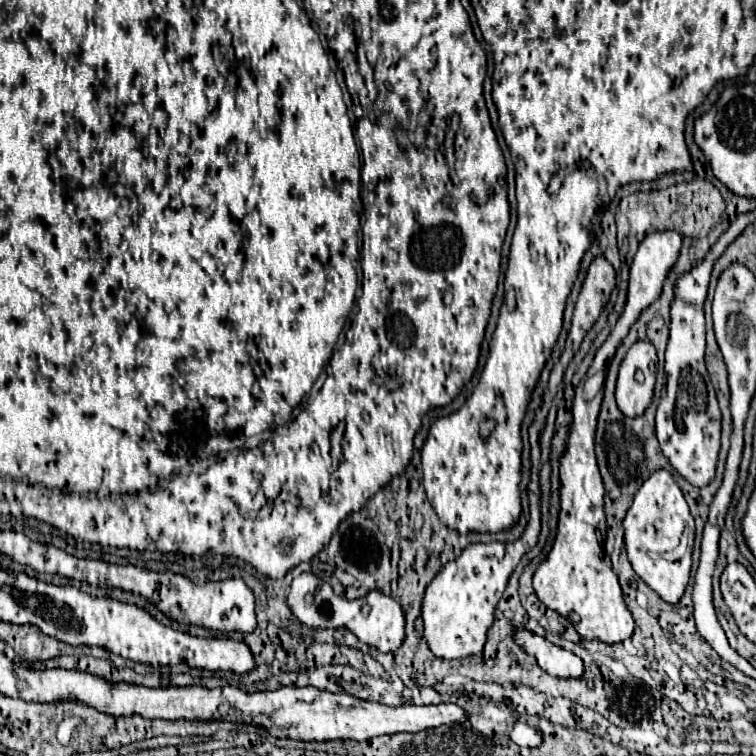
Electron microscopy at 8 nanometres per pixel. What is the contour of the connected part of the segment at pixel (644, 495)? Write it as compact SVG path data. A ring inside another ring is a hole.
M656 470L650 478L640 486L634 496L634 502L624 518L624 544L628 552L628 560L634 572L668 604L676 604L690 578L692 566L692 544L694 544L694 518L684 500L682 490L678 488L674 476L666 470ZM682 538L686 538L686 550L680 558L672 558L672 552L680 546Z

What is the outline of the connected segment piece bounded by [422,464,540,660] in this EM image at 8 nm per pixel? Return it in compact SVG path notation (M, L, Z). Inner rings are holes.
M540 464L532 472L532 482L528 486L530 498L530 522L520 540L512 544L490 542L468 546L454 562L448 562L442 572L428 584L424 602L422 602L422 618L424 618L424 638L434 656L444 660L466 658L482 654L486 632L494 622L494 610L502 592L512 576L514 568L520 564L522 556L538 544L540 536L540 480L538 480Z

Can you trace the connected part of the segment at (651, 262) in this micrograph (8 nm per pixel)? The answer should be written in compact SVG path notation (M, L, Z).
M674 230L652 232L652 234L648 234L648 236L642 240L642 244L640 244L640 248L638 248L638 252L636 252L636 256L634 256L634 260L632 260L632 266L630 266L628 302L626 302L626 308L624 308L624 312L620 314L620 318L618 318L614 330L610 332L610 336L606 338L606 342L604 342L604 344L600 346L600 350L596 352L596 360L598 360L598 362L608 364L608 362L614 358L616 348L622 344L622 340L624 340L626 334L628 334L628 328L638 320L640 312L642 312L644 308L648 308L648 306L662 294L664 280L666 280L666 276L668 276L668 270L670 270L670 268L676 264L676 260L678 260L680 246L682 246L682 236L676 234Z

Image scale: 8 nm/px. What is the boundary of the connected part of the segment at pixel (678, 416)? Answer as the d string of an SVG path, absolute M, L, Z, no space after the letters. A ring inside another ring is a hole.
M742 214L736 222L718 238L706 258L676 284L676 298L672 302L670 340L666 348L666 402L660 402L656 411L656 437L662 454L670 460L672 468L686 478L692 486L708 486L716 474L716 462L720 452L720 422L722 412L718 408L716 392L710 382L704 364L706 328L704 300L708 294L708 282L714 262L722 256L728 244L742 234Z

